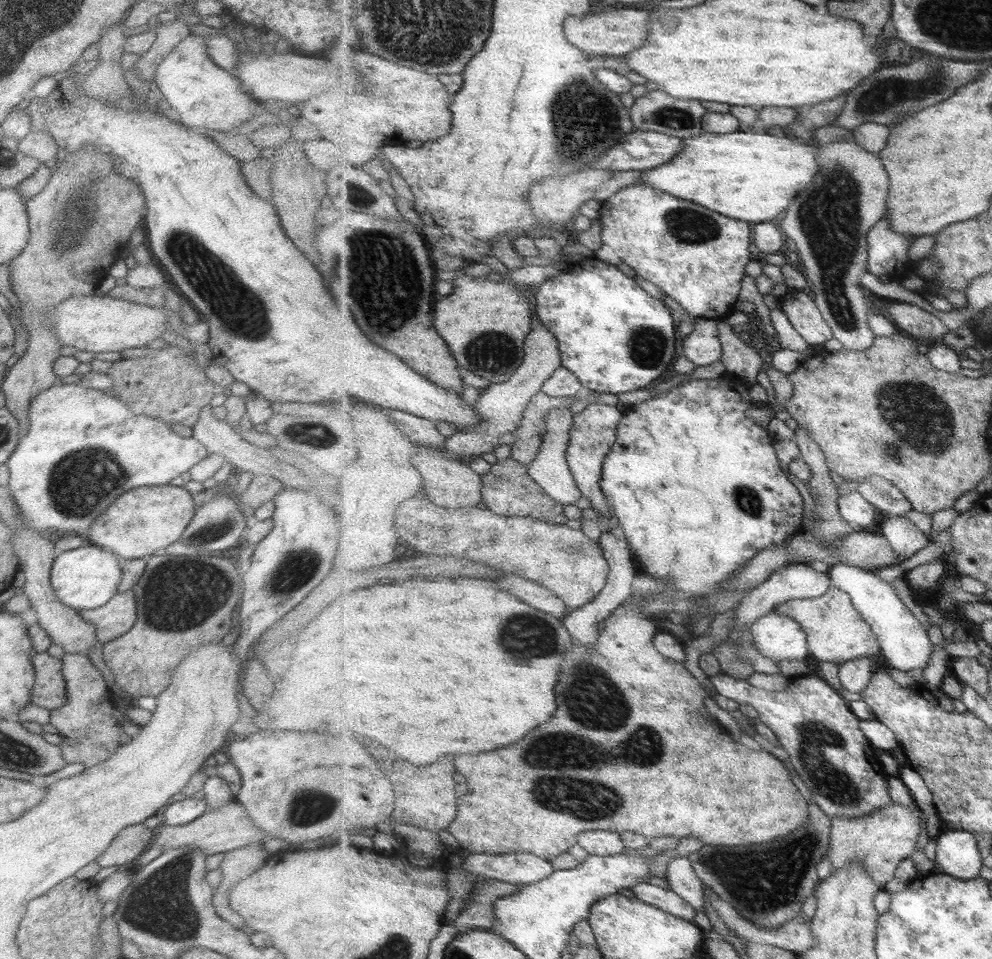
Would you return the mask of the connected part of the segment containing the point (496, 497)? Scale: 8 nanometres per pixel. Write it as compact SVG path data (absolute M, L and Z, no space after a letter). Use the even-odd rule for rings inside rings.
M513 459L498 460L492 472L483 475L484 502L490 510L505 517L534 517L538 520L548 521L556 525L564 525L568 522L568 516L564 513L564 505L548 495L548 492L532 478L528 465L524 465Z

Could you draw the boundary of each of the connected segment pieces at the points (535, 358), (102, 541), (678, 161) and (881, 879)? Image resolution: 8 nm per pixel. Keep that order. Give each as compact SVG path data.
M537 322L526 341L527 356L516 374L508 381L494 383L481 392L480 398L475 404L478 413L482 415L483 422L477 428L464 428L464 432L458 432L447 441L447 456L452 460L460 461L464 456L479 458L484 453L495 453L500 447L504 434L518 434L520 425L526 416L526 410L534 397L544 390L546 383L563 367L563 354L560 350L560 341L556 333L550 330L546 323Z
M171 485L140 486L118 496L90 527L90 540L96 546L108 548L114 554L130 560L143 558L163 550L173 542L181 540L184 529L194 518L198 507L197 497L191 496L184 487Z
M636 129L616 144L614 149L598 157L592 168L612 171L642 170L642 184L664 190L672 196L708 206L712 210L720 210L720 214L728 214L730 218L751 222L754 225L763 222L774 222L778 216L788 212L796 196L812 184L812 180L820 173L822 164L818 158L818 148L804 142L792 142L790 137L780 137L765 130L740 131L730 134L702 133L701 135L682 139L662 132Z
M894 802L890 808L876 810L874 814L862 818L836 816L833 819L833 843L830 852L835 872L860 860L864 866L868 866L866 870L872 874L876 882L881 886L888 884L892 878L897 877L900 865L913 858L922 836L924 822L926 822L925 817L916 816L913 811L898 802Z

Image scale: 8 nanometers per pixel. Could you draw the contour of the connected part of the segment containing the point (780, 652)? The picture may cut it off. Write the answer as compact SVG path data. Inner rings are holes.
M774 612L758 619L751 628L756 648L776 662L805 660L810 654L808 633L790 615Z

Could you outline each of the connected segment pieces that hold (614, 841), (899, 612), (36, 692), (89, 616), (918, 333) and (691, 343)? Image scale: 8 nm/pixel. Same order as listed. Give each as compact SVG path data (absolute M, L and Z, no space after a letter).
M609 830L584 831L579 836L579 845L590 855L604 857L616 856L616 854L624 853L628 848L622 833Z
M839 563L830 567L828 574L832 584L848 591L852 595L854 605L863 614L864 618L873 626L881 646L885 663L904 672L910 670L925 671L934 656L934 641L930 631L924 628L924 624L916 618L916 614L904 604L904 600L898 596L896 588L886 580L882 580L876 571L868 571L863 567Z
M47 652L35 653L32 664L36 678L30 692L30 702L50 711L64 706L68 697L63 675L63 659L51 656Z
M133 589L116 593L104 606L80 609L79 615L96 628L97 640L106 643L128 632L138 620L137 602Z
M891 301L889 312L900 330L902 328L903 332L908 332L914 338L924 338L930 342L940 341L945 332L948 332L944 320L914 304Z
M696 317L694 330L682 340L685 356L698 366L712 366L723 360L720 320Z

